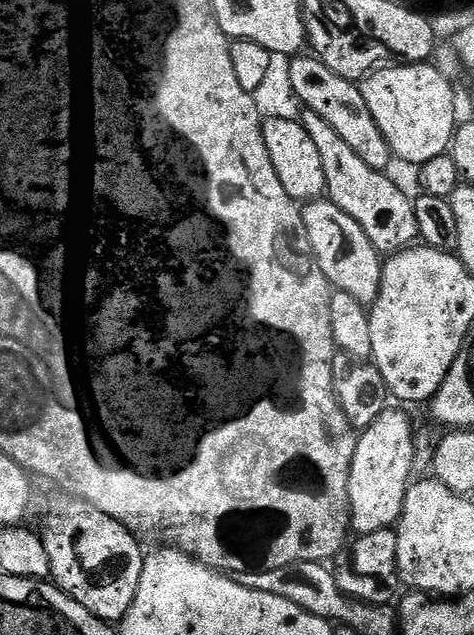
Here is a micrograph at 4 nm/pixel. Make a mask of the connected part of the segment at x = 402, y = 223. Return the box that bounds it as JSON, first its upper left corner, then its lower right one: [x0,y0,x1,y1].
[299,111,418,255]

